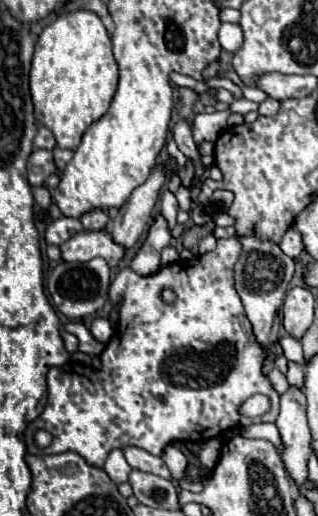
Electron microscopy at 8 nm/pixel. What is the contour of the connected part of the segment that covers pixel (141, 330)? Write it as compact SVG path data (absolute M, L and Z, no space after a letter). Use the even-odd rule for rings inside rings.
M224 238L224 240L218 240L218 246L216 250L208 252L208 254L202 254L202 256L194 256L192 260L180 260L180 262L174 262L174 264L168 264L168 266L162 266L156 274L152 276L140 276L136 272L132 272L130 268L122 268L118 272L118 276L112 280L110 284L110 298L120 304L120 324L118 324L118 346L116 346L116 338L114 342L108 342L100 354L100 370L92 370L90 366L84 366L80 362L66 362L64 366L52 366L48 372L48 378L46 378L46 384L48 384L48 402L46 402L46 408L42 410L42 414L26 428L24 432L24 442L26 442L26 448L30 454L62 454L62 452L76 452L80 454L90 466L96 466L96 468L104 468L104 460L108 458L110 450L114 448L124 448L124 446L138 446L154 456L160 456L164 452L164 448L176 440L208 440L208 438L214 438L214 436L220 436L228 430L234 430L238 426L244 428L244 424L254 424L254 422L276 422L278 418L278 396L270 384L270 380L266 376L262 376L262 360L264 360L264 350L256 344L256 338L252 334L252 324L248 322L246 314L244 314L244 308L242 308L242 300L240 296L236 294L236 288L234 288L234 264L240 256L240 240L238 238ZM170 286L176 294L178 294L178 300L168 306L162 302L160 294L162 290ZM252 394L266 394L270 398L270 410L264 414L264 416L258 416L258 418L244 418L238 408L240 404L250 398ZM36 430L48 430L52 434L52 444L48 448L38 448L34 444L34 432Z

